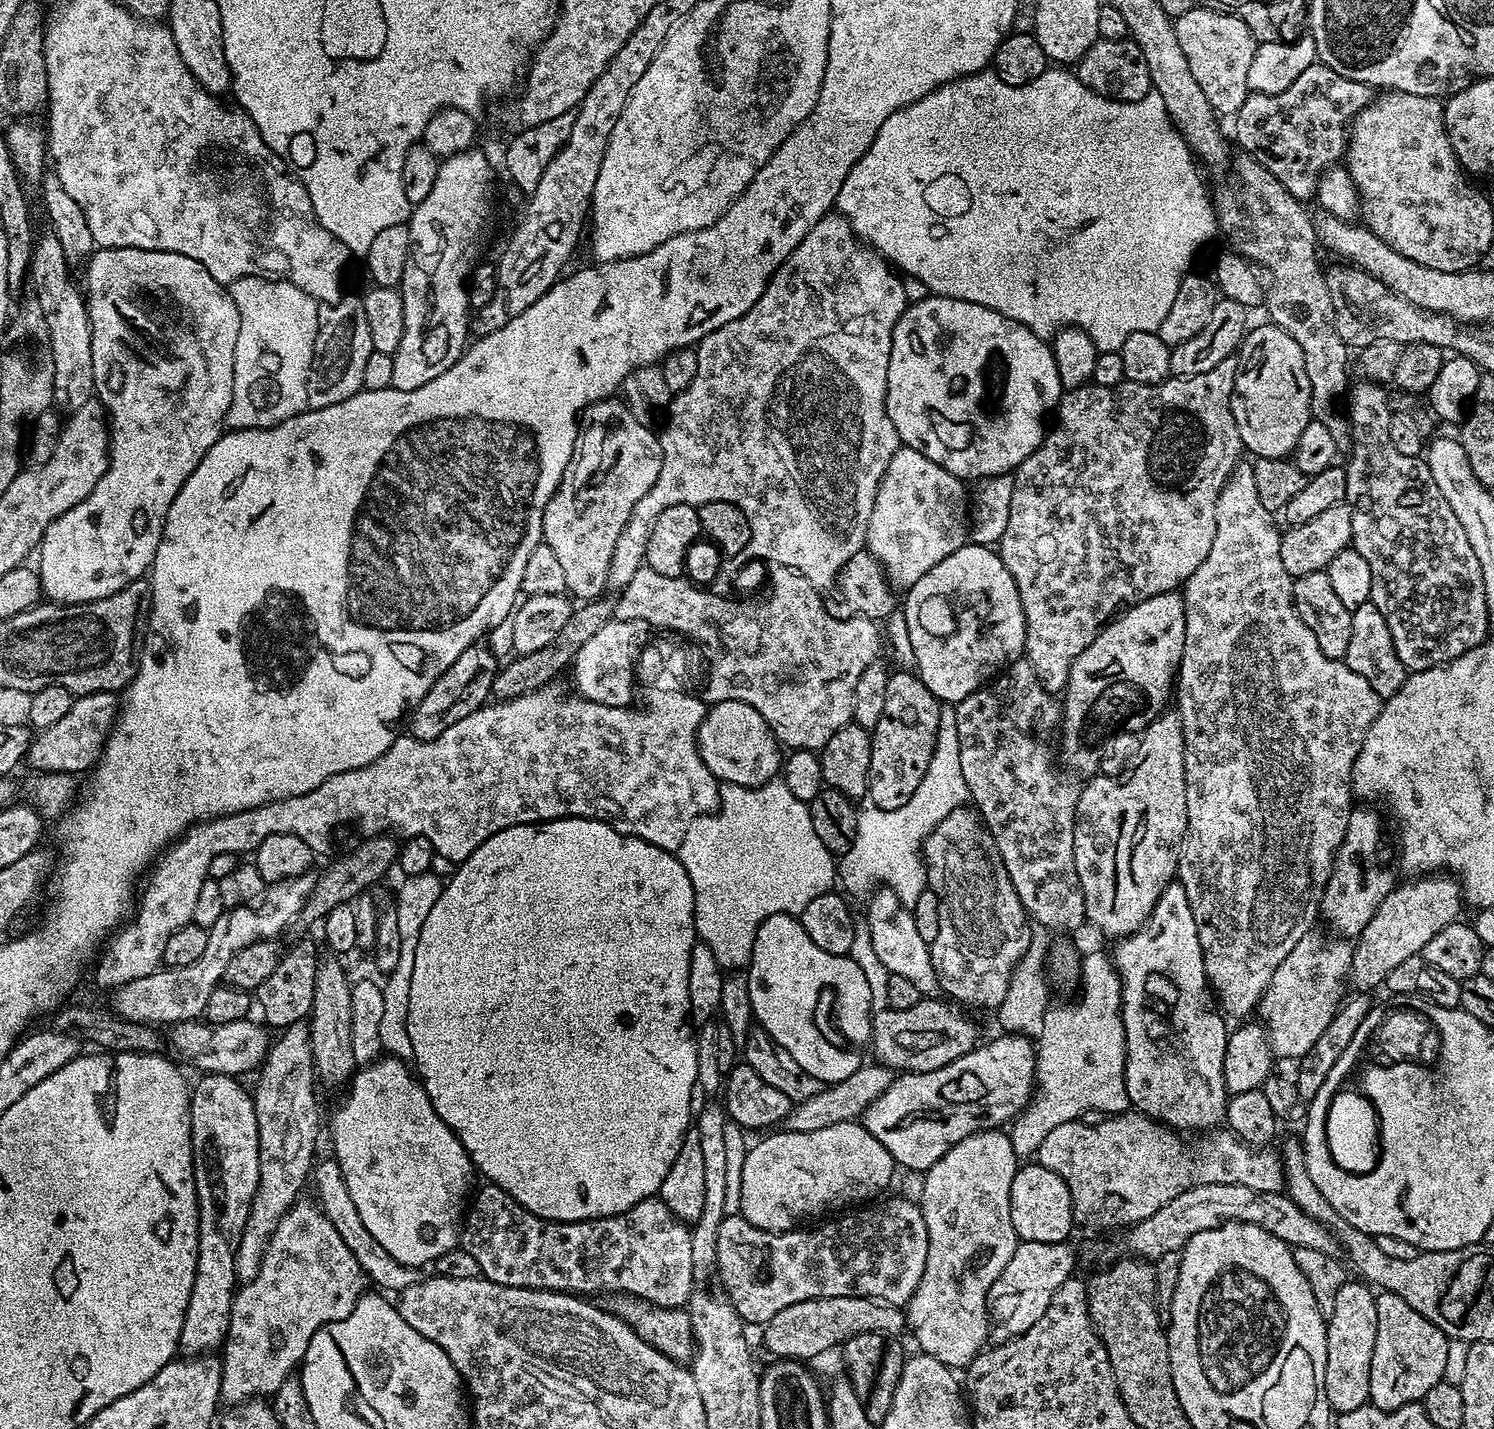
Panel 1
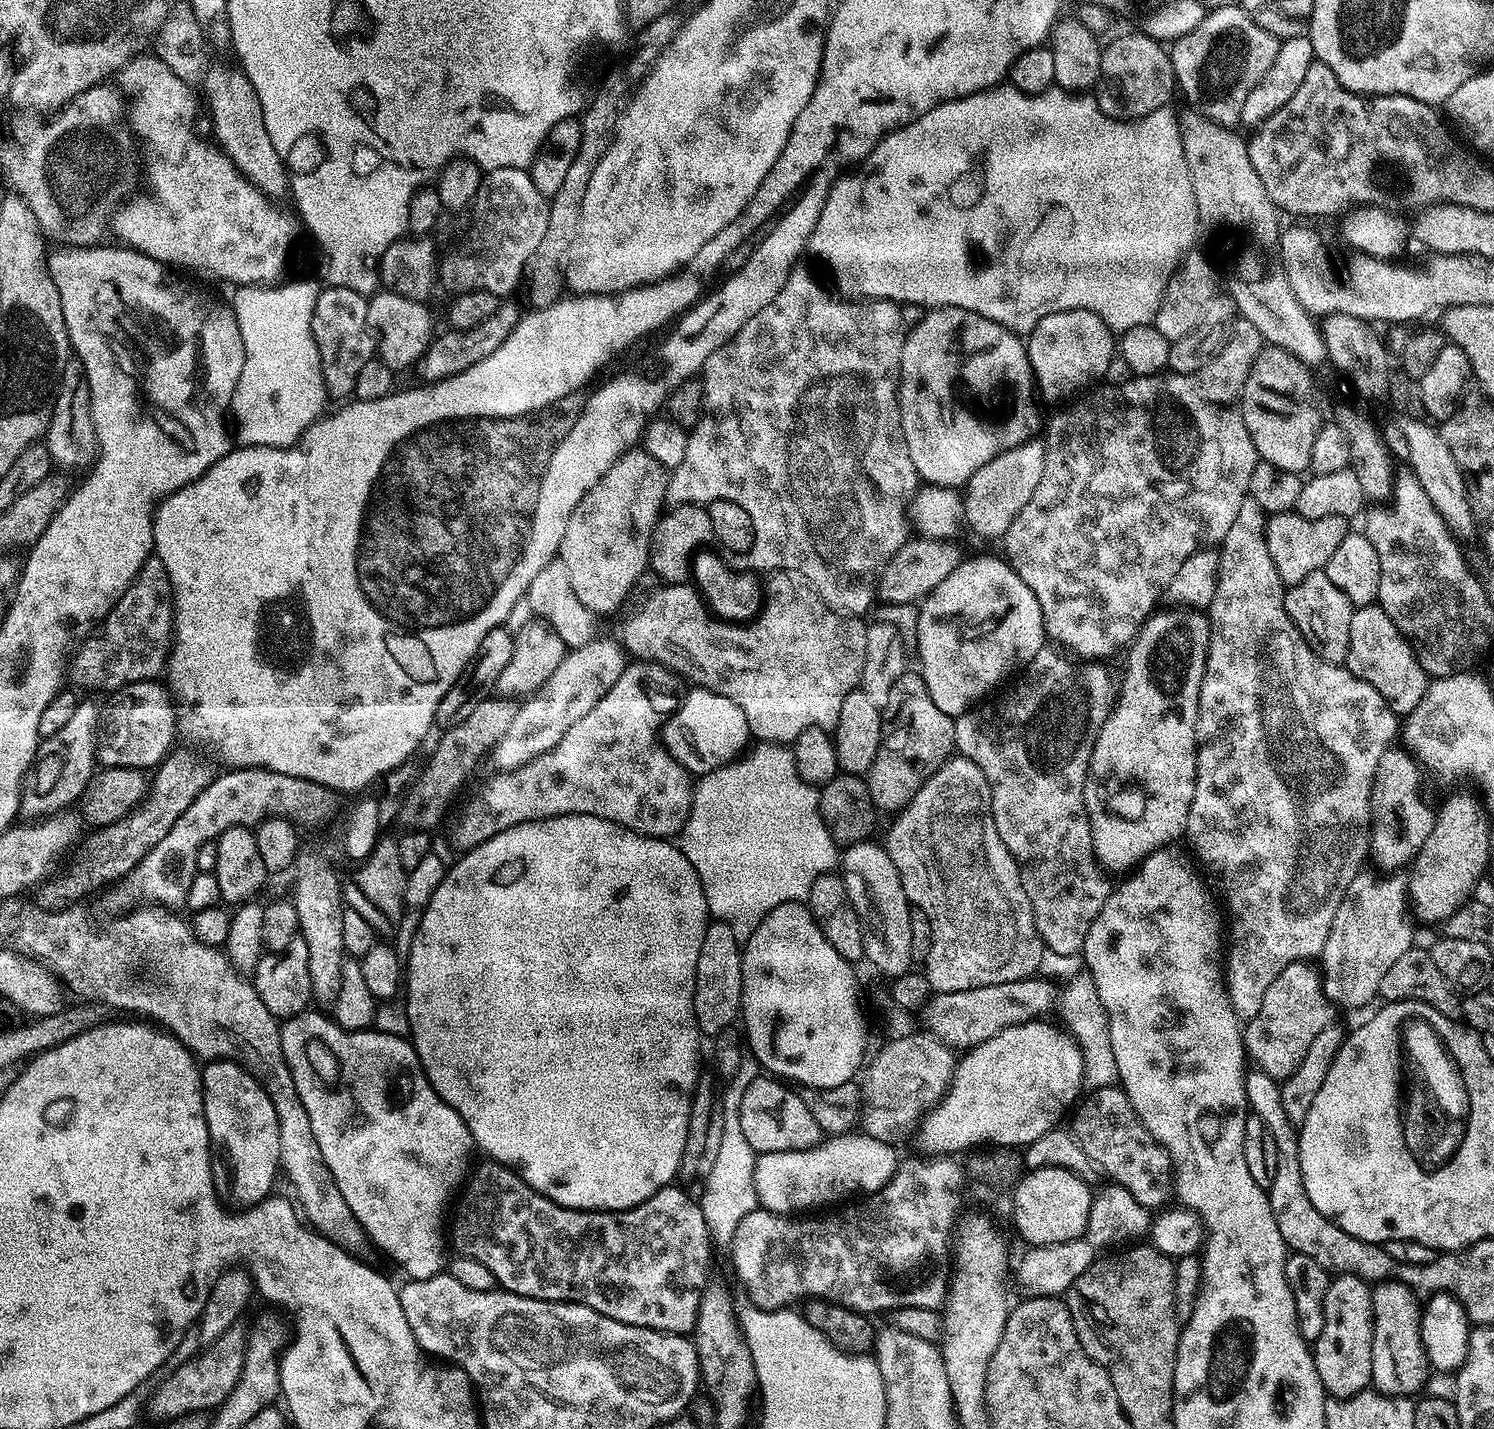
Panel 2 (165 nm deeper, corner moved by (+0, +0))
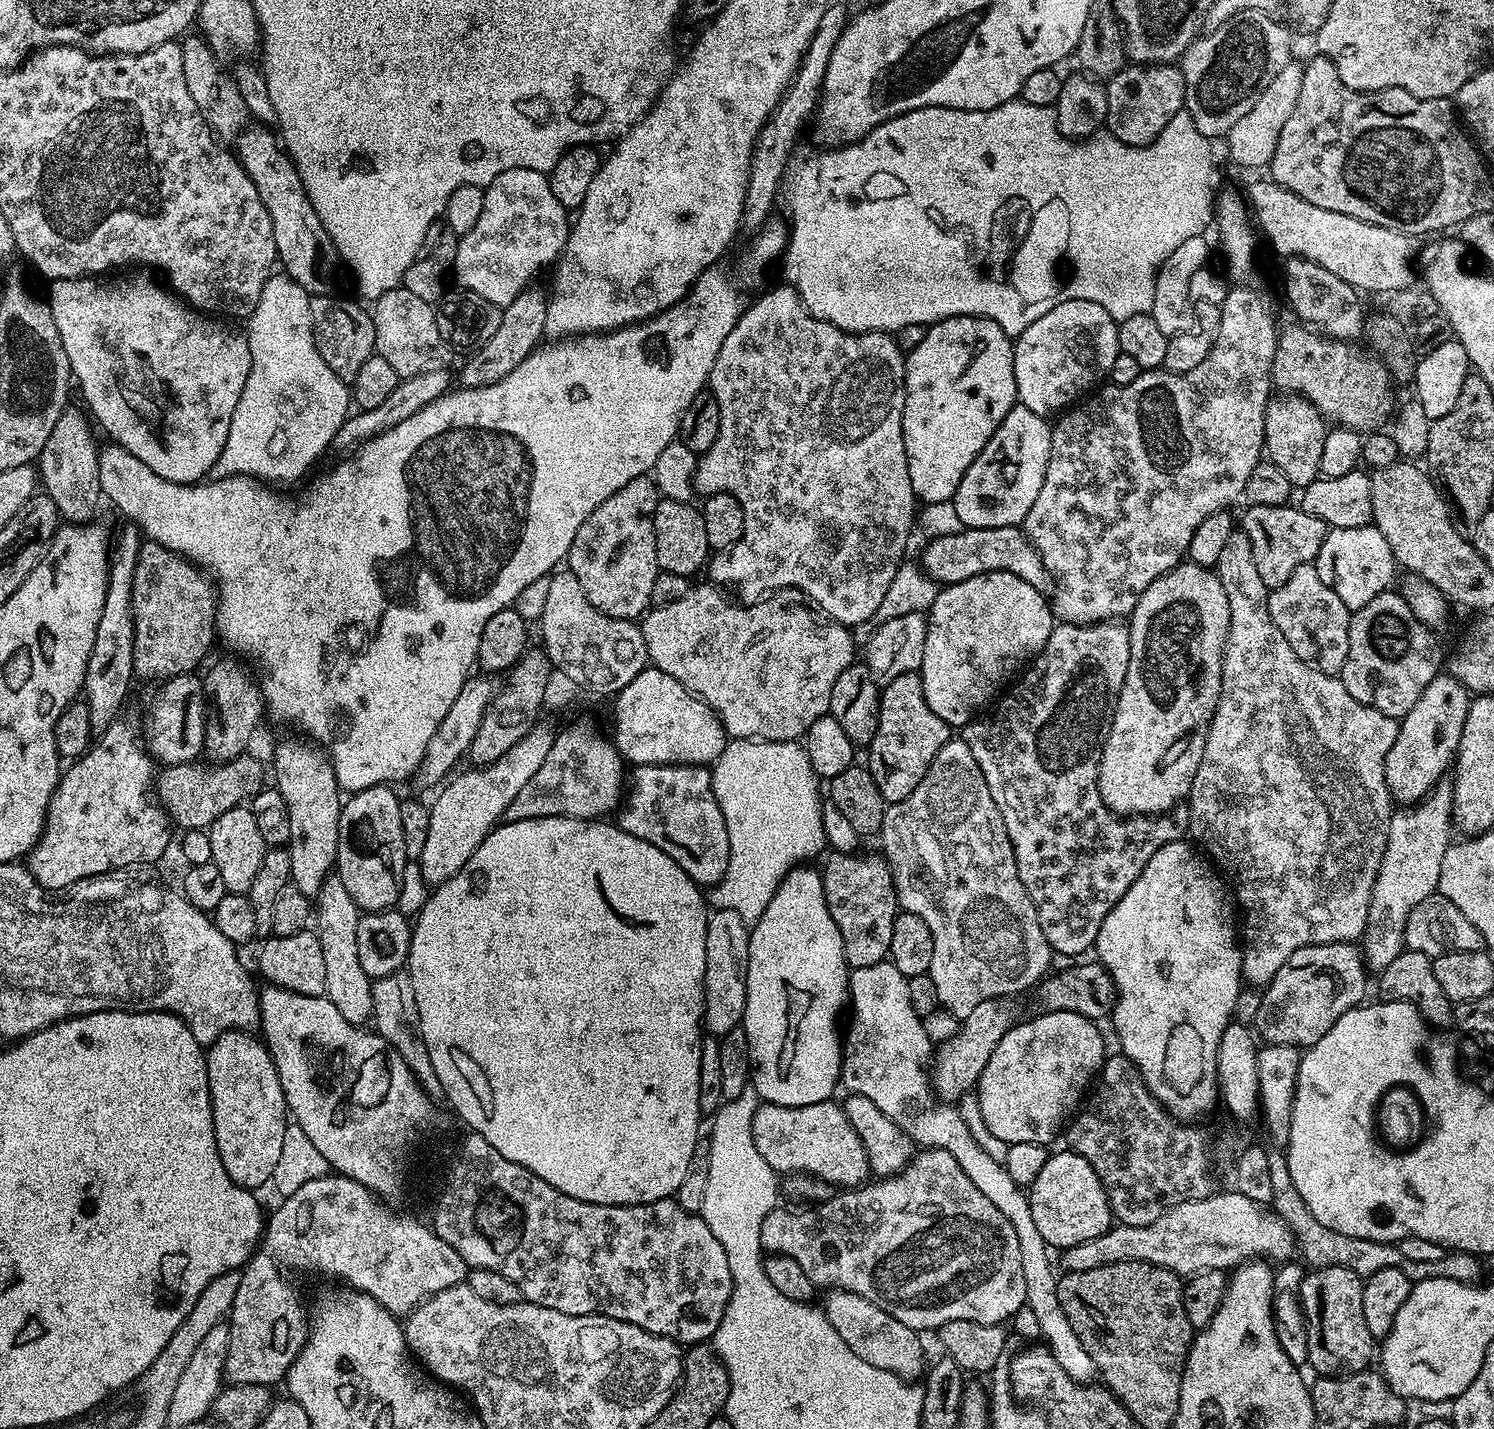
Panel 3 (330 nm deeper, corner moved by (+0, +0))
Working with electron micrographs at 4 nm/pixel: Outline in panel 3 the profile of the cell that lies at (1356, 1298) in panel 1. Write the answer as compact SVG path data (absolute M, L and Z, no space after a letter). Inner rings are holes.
M1342 1266L1312 1268L1300 1287L1300 1304L1308 1320L1308 1364L1320 1376L1363 1372L1374 1360L1374 1337L1362 1314L1364 1280Z

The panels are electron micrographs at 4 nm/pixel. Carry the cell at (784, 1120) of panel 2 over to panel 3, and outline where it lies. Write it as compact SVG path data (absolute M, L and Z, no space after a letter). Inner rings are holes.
M831 1099L810 1106L778 1106L762 1102L754 1114L754 1146L758 1146L758 1154L770 1162L777 1174L816 1176L840 1190L863 1185L870 1176L868 1151L862 1146L858 1134L854 1134L854 1126L850 1126L843 1107L839 1103L832 1103Z

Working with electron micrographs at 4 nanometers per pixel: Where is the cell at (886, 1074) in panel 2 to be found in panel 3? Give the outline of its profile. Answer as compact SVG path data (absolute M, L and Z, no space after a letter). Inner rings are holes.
M1008 998L982 1002L962 1021L960 1031L935 1049L930 1064L930 1079L935 1095L941 1101L956 1102L959 1096L970 1092L978 1083L982 1070L986 1070L986 1062L990 1062L990 1054L994 1054L998 1042L1002 1042L1004 1035L1018 1022L1012 1003Z

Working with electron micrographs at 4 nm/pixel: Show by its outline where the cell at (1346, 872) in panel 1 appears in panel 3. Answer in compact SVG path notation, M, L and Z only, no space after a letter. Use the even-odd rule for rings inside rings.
M1437 674L1430 682L1430 686L1422 690L1418 702L1414 702L1414 706L1410 706L1408 713L1399 721L1400 729L1394 738L1394 746L1390 746L1390 754L1386 754L1384 763L1386 786L1397 805L1407 806L1418 803L1439 780L1445 779L1446 773L1453 767L1456 758L1469 703L1470 693L1462 681L1454 679L1451 674Z

